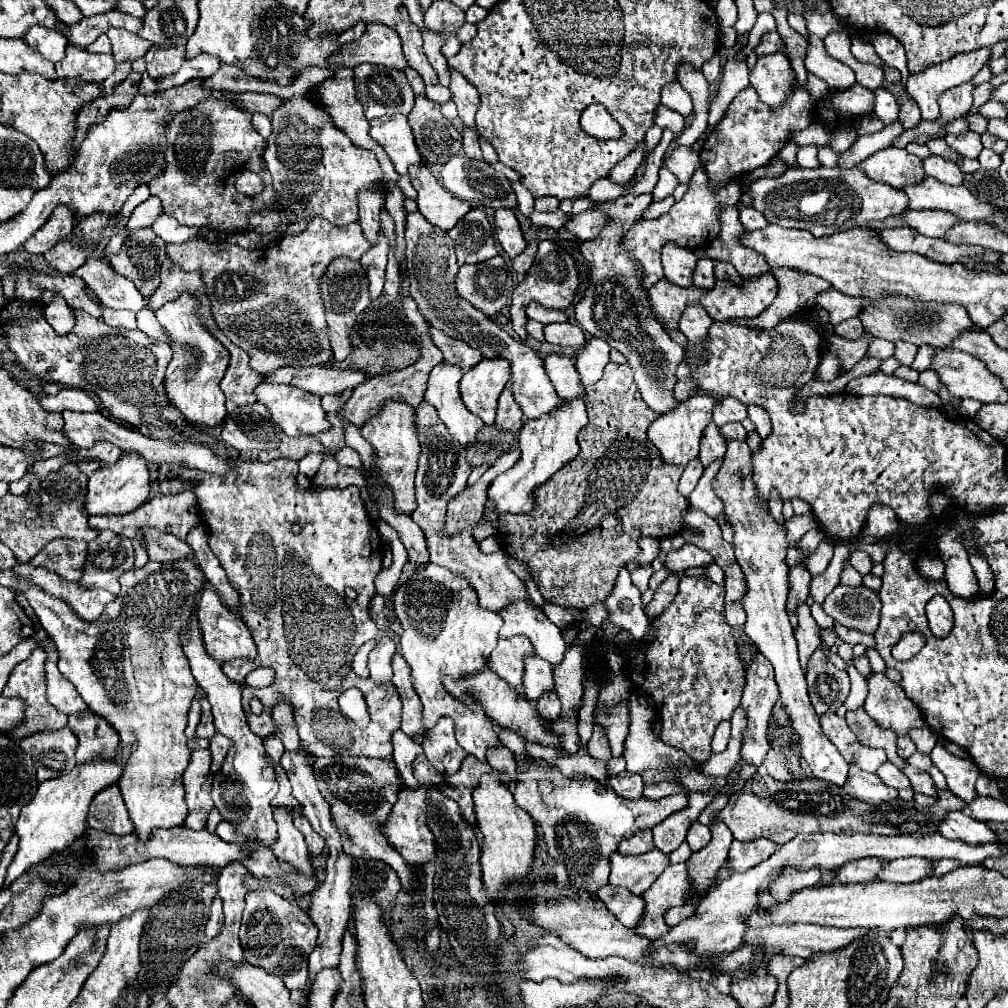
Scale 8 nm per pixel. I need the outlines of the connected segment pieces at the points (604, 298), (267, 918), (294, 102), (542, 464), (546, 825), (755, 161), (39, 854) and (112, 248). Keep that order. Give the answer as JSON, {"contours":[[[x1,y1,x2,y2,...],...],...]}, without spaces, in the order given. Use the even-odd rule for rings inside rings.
{"contours":[[[627,194,599,206,599,210,607,212,611,220,595,240,581,246,589,268,589,286,583,292,583,298,575,304,575,318,585,332,603,338,611,348,627,356,629,366,635,368,635,382,645,404,651,410,665,414,665,410,673,410,679,404,673,396,673,386,677,382,675,370,685,358,685,352,653,318,647,296,641,288,639,264,631,258,631,254,627,254,627,250,623,250,623,246,619,246,619,238,641,218,651,200,651,194]],[[257,890,245,896,245,910,241,922,241,946,245,952,245,962,251,966,261,966,265,972,283,980,287,990,307,988,307,958,317,946,315,924,299,906,283,900,273,890]],[[313,92,289,98,279,110,275,110,275,118,271,118,273,132,269,136,263,158,273,176,273,190,279,198,277,202,281,202,283,210,291,214,285,216,283,212,275,212,271,208,259,210,249,216,247,232,243,232,245,229,241,228,228,233,226,238,219,238,218,234,209,228,181,226,173,216,161,214,151,226,153,232,167,244,181,244,199,236,209,242,222,241,237,244,245,250,253,250,263,236,277,236,285,232,287,226,305,218,319,216,335,226,357,222,359,190,381,186,383,172,373,152,353,146,351,140,339,128,335,128,333,122,327,122,327,118,327,110,319,106,319,100]],[[581,398,567,400,557,410,545,414,543,418,523,424,519,432,521,460,511,470,497,476,489,486,489,498,495,502,499,514,505,512,525,514,527,510,533,508,533,490,547,482,559,468,563,468,571,458,577,456,579,452,577,434,583,426,587,426,587,412,585,402]],[[493,722,493,730,499,742,515,754,519,754,519,782,513,792,519,808,531,814,545,834,545,844,553,860,559,860,567,866,569,880,573,886,583,886,585,890,595,890,607,884,609,862,607,858,617,850,623,838,631,838,641,828,653,828,663,822,667,816,687,808,687,792,669,794,659,802,641,798,639,802,627,802,619,798,609,786,599,786,597,782,571,782,563,778,555,768,547,766,541,760,527,760,525,746,513,730],[533,784,537,784,541,798,533,798]],[[795,84,795,90,787,98,787,102,777,108,763,104,755,88,747,86,729,104,725,118,707,134,701,150,701,164,705,166,707,174,711,174,713,182,727,182,731,178,739,178,759,166,769,164,787,144,793,134,793,128,805,130,811,124,811,108,813,98,799,84]],[[115,760,111,762,87,762,87,766,75,766,65,776,45,780,37,786,35,796,31,802,27,802,21,808,19,820,17,820,17,834,19,834,19,850,7,870,7,878,3,882,5,886,11,886,29,866,47,860,55,850,63,850,67,844,71,844,75,838,79,838,85,832,85,818,87,808,95,794,99,794,109,784,115,784,119,780,119,764]],[[121,230,121,232,117,232,111,240,109,240,109,244,105,246,105,250,103,250,103,258,107,258,109,254,115,254,115,252,119,252,121,248,123,248,123,238,127,236,127,230]]]}

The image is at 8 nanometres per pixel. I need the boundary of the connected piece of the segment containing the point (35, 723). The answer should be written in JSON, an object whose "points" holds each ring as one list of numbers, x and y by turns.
{"points":[[35,648,31,658,27,658,25,662,21,662,19,666,15,666,15,670,11,672,9,676,9,682,3,690,3,696,5,698,21,698,25,702,25,718,23,722,9,730,7,736,13,740,21,740,25,736,31,736,35,732,45,732,45,730,59,730,63,726,67,726,67,716,65,714,59,714,45,698,45,682,43,682,43,666,45,666,45,652,41,648]]}

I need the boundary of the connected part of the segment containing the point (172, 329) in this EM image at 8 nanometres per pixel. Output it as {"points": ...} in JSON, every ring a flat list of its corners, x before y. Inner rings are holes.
{"points":[[185,292,177,300,171,300,157,310,157,320,169,332,171,348,175,352,165,372,165,390,171,398,171,404,177,406,191,424,201,428,215,428,221,426,223,418,227,416,225,394,221,392,219,382,223,380,229,366,229,350,209,334,199,318,199,306,201,300,195,294]]}

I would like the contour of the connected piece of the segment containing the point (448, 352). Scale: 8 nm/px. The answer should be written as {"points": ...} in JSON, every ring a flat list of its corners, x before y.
{"points":[[431,328,431,340,433,344,443,352,443,362,445,364,455,364,463,370,473,368,477,362,481,362,481,352,475,348,469,348,465,342,447,338,441,330]]}

